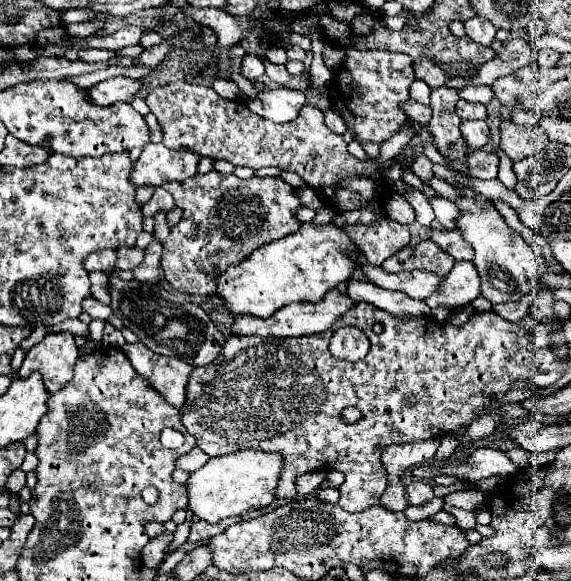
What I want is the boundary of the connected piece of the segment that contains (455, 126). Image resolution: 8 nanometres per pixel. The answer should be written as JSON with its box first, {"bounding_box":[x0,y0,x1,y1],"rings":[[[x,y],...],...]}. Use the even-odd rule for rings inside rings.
{"bounding_box":[425,85,471,179],"rings":[[[445,85],[431,91],[431,119],[425,125],[425,131],[433,137],[433,145],[437,151],[447,159],[447,167],[453,169],[459,175],[465,175],[469,179],[471,173],[467,169],[467,157],[469,149],[461,135],[461,119],[455,115],[455,105],[459,101],[457,89],[447,89]]]}

